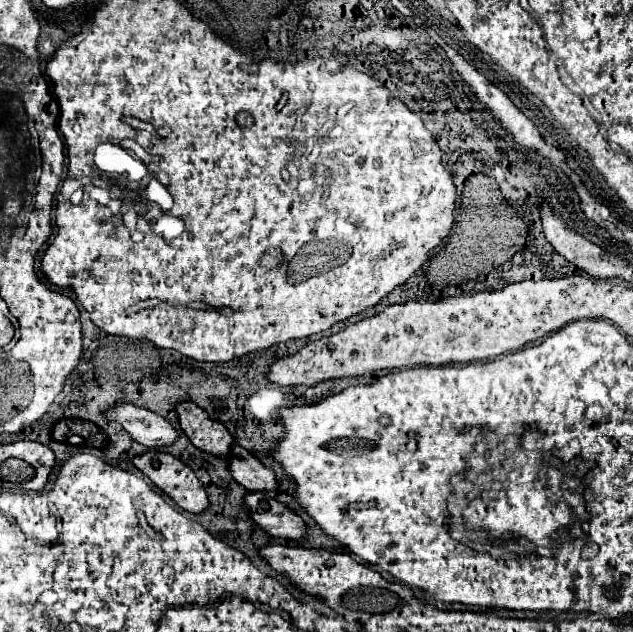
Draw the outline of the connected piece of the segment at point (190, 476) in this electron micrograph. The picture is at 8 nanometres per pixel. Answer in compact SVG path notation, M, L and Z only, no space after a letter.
M146 451L134 457L132 463L184 511L202 513L208 507L204 485L196 481L194 471L180 459L160 451Z

